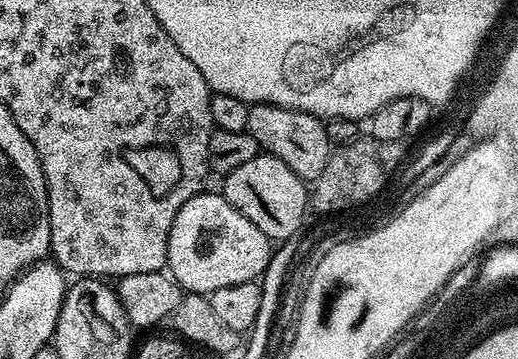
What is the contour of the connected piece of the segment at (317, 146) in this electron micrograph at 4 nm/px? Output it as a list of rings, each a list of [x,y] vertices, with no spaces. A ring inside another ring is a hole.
[[[260,103],[250,108],[248,130],[265,154],[284,161],[284,165],[288,165],[288,169],[292,169],[292,173],[296,173],[302,180],[313,181],[320,177],[320,173],[324,173],[324,165],[328,165],[332,146],[326,132],[326,123],[317,115]]]

